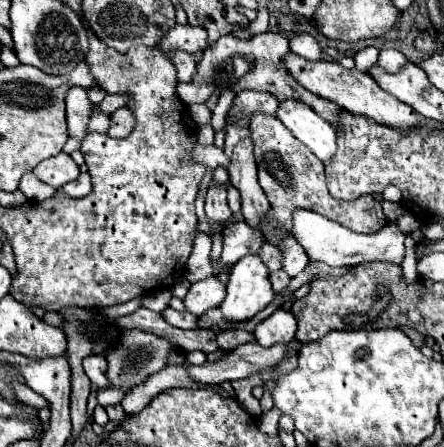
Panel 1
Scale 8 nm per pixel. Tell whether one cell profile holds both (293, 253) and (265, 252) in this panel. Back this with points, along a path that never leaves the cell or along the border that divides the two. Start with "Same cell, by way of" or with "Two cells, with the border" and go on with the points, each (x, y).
Two cells, with the border (276, 244), (277, 248), (281, 251), (281, 254), (283, 255), (283, 269)

